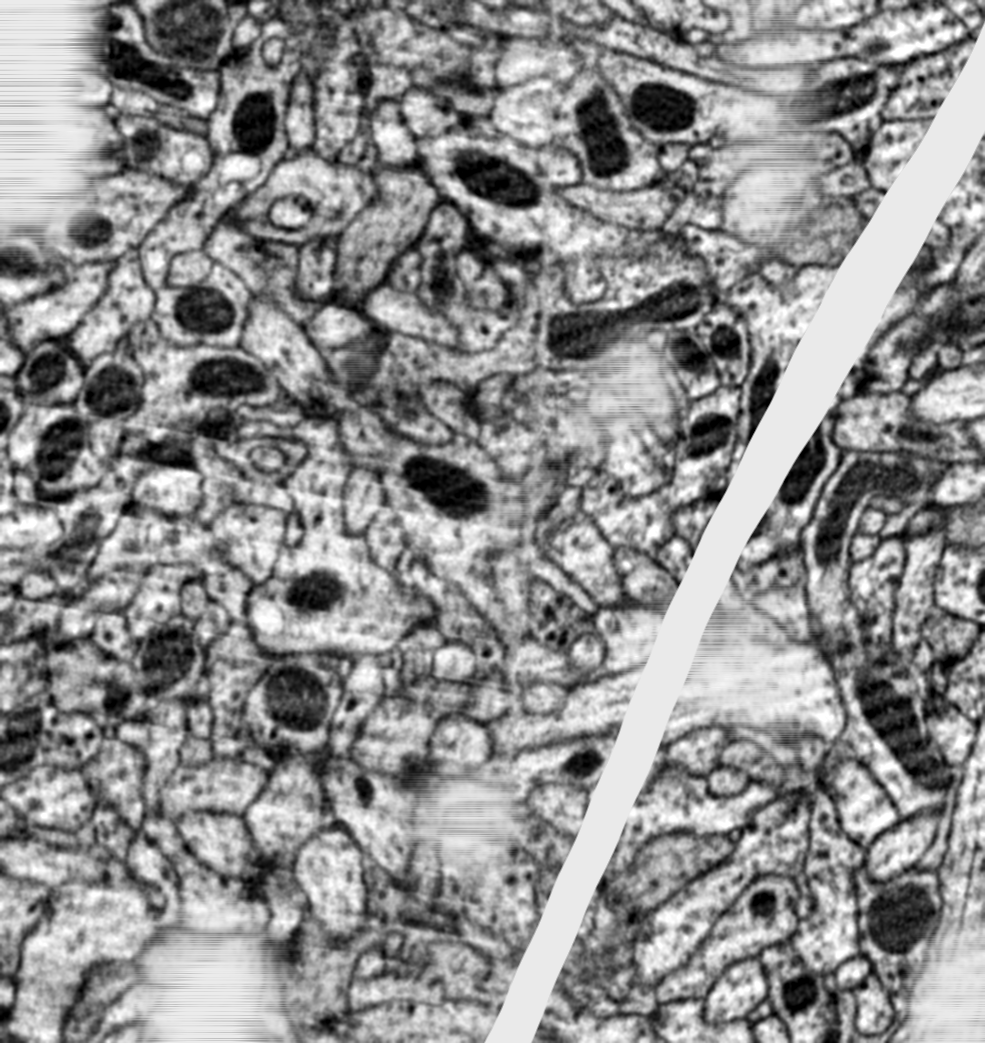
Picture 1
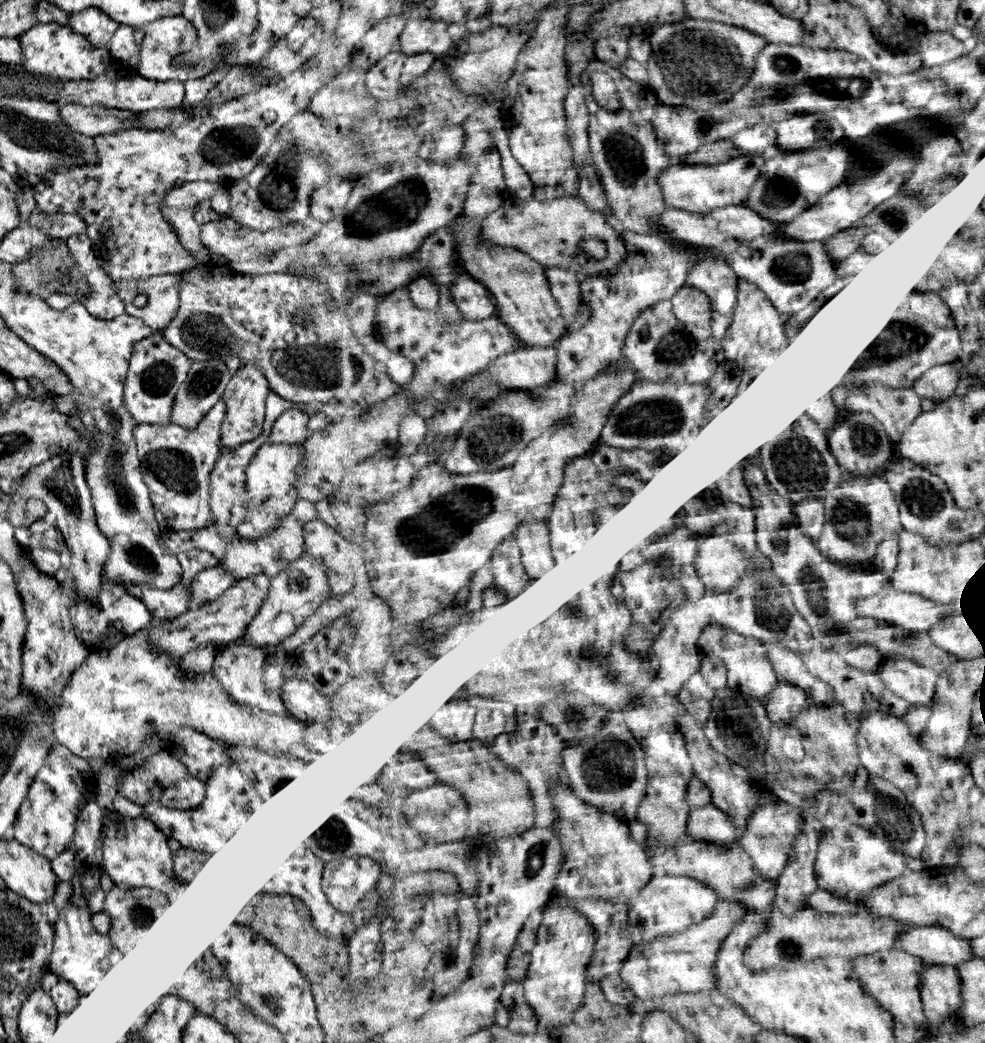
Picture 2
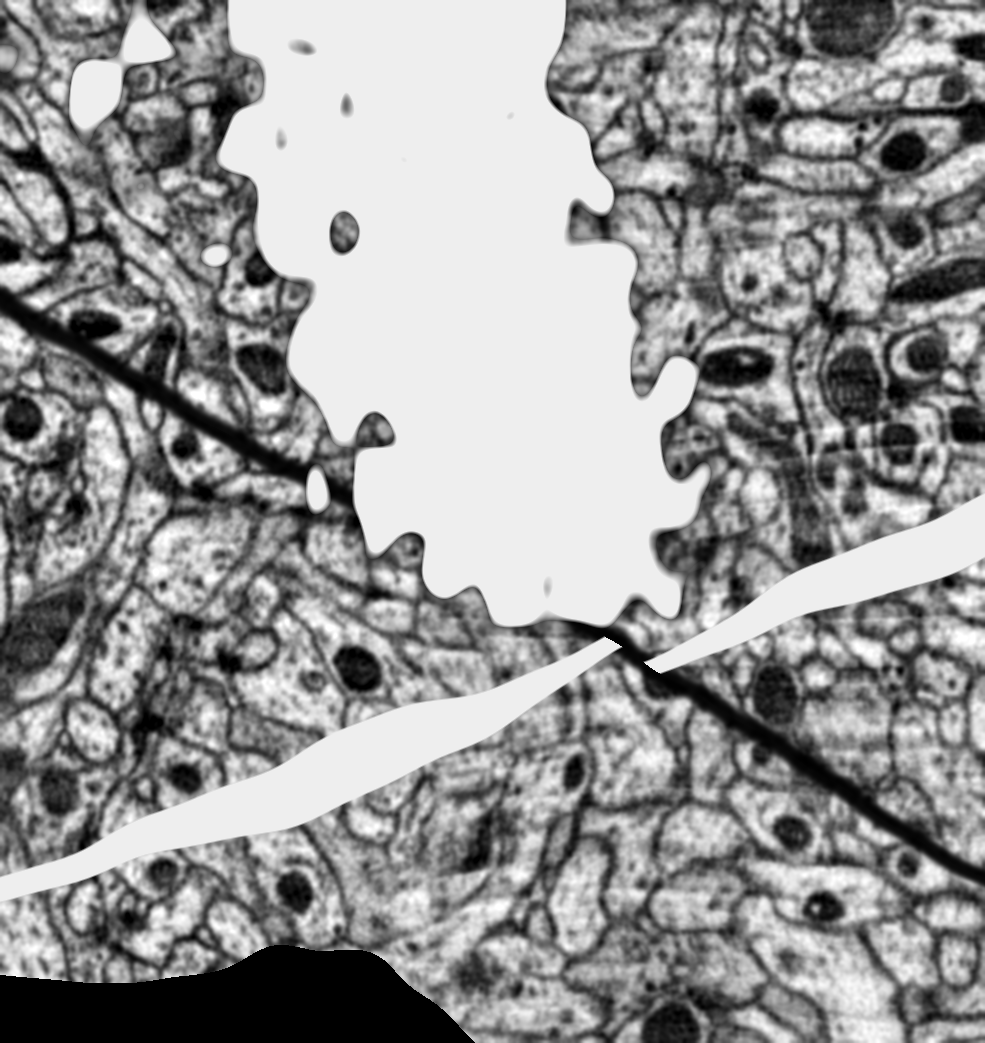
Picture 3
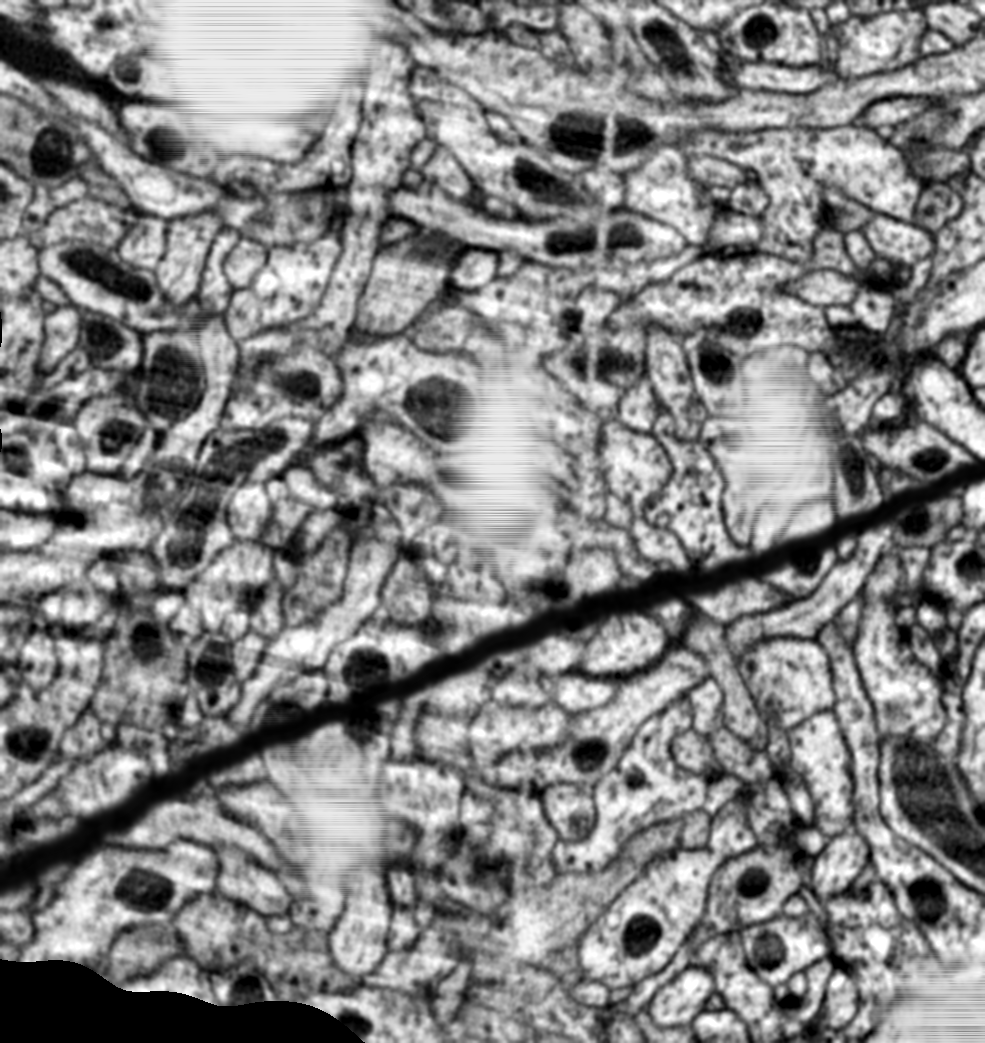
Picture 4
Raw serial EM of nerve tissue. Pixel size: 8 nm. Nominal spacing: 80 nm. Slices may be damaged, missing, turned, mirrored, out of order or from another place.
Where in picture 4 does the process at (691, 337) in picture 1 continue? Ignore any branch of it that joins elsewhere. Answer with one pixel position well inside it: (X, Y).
(716, 374)

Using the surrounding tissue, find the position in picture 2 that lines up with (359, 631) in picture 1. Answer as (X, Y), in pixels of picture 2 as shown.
(548, 692)

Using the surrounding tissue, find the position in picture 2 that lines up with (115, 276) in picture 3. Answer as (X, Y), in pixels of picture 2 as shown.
(18, 396)

